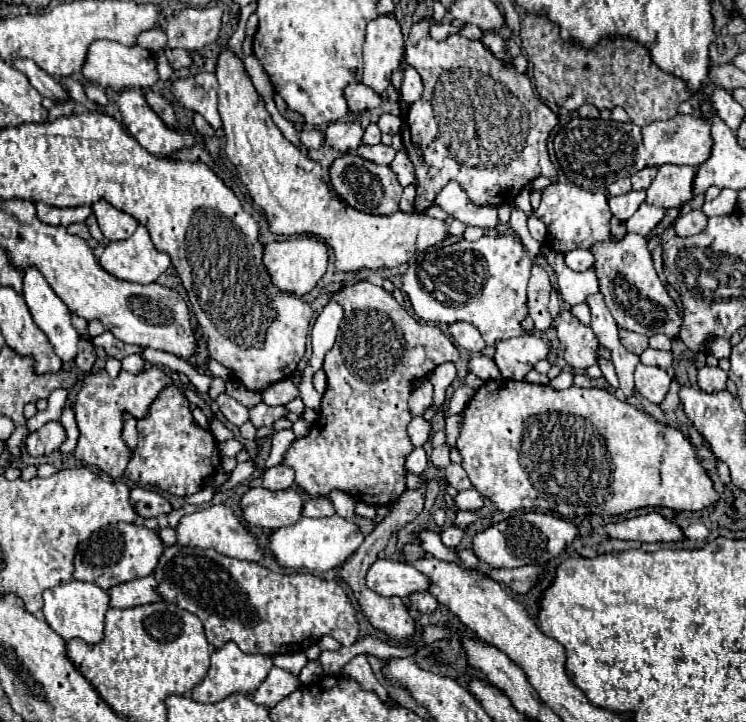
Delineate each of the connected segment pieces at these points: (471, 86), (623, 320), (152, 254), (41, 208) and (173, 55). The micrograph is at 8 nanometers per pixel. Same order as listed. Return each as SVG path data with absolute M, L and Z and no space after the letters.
M420 20L412 24L406 38L404 60L424 80L424 92L416 100L400 130L404 150L416 170L416 202L414 210L422 212L434 206L434 198L448 182L458 182L468 198L478 206L502 206L512 202L518 192L538 176L556 176L546 150L546 140L552 128L558 124L558 116L536 98L532 82L526 74L514 70L506 60L496 58L480 40L468 40L460 34L448 36L444 42L436 42L430 36L430 22Z
M626 234L622 240L610 238L604 242L604 246L594 246L592 252L596 256L596 266L600 266L600 292L618 328L644 336L664 332L668 338L676 338L682 318L678 316L676 302L668 296L664 284L658 280L652 266L648 240L638 234Z
M138 226L126 240L110 242L98 262L108 274L136 284L152 284L170 268L170 256L154 248L144 226Z
M42 202L36 204L36 210L38 210L38 218L44 224L52 224L52 226L70 226L74 222L84 222L92 214L90 206L54 208L54 206L48 206L48 204L42 204Z
M166 50L166 56L168 56L168 62L174 70L180 70L180 68L188 68L192 66L192 56L188 50Z

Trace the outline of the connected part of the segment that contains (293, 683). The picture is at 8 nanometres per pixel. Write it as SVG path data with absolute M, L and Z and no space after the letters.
M272 666L270 674L266 676L266 680L254 690L254 692L248 692L246 696L260 704L260 706L276 706L282 698L286 698L292 690L296 690L296 686L300 684L298 676L292 676L290 672L278 668L278 666Z

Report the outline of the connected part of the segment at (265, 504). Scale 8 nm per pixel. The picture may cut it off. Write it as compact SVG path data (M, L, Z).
M250 488L240 498L242 518L250 526L258 526L264 530L276 530L280 526L290 526L300 520L302 512L302 496L298 490L266 490L266 488Z

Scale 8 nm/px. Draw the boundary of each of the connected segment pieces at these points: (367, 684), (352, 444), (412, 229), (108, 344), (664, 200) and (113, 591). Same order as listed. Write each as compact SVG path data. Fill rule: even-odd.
M364 654L354 656L354 658L346 664L344 674L346 674L348 678L356 678L356 680L360 682L362 688L366 688L366 690L374 690L384 702L390 702L388 690L376 680L376 676L372 674L372 668L370 668L370 664L368 664L368 660L366 660Z
M358 282L344 286L340 292L332 294L334 302L344 308L344 320L340 322L340 332L336 344L324 356L326 372L326 392L322 398L320 414L312 424L308 438L294 440L284 464L294 468L296 484L306 494L328 496L330 490L342 490L354 496L358 502L370 506L386 506L396 502L406 490L406 458L414 450L408 438L408 424L412 414L408 410L408 398L414 390L418 378L430 376L432 370L442 362L458 362L458 350L448 336L428 322L420 322L410 316L392 294L370 282Z
M222 48L218 54L216 78L220 84L218 110L224 122L226 156L236 166L254 204L262 208L270 232L284 236L312 234L322 238L334 250L334 266L338 272L396 268L408 262L416 252L446 238L446 222L426 214L396 212L390 216L372 216L346 206L332 192L328 172L288 142L276 128L246 74L244 62L228 48Z
M104 330L100 336L92 338L92 342L94 342L94 346L102 346L102 348L106 350L106 354L108 354L108 356L118 358L118 360L122 360L124 356L130 356L130 354L140 354L140 352L142 352L142 348L140 348L140 346L126 344L126 342L118 340L118 338L116 338L110 330Z
M660 166L656 178L646 188L646 204L672 208L682 206L692 200L692 174L696 174L694 166Z
M152 576L134 578L130 582L116 584L108 590L108 596L110 596L108 606L110 608L134 608L134 606L158 602L160 596L156 594L156 590L152 590L152 586L156 586L156 580Z

